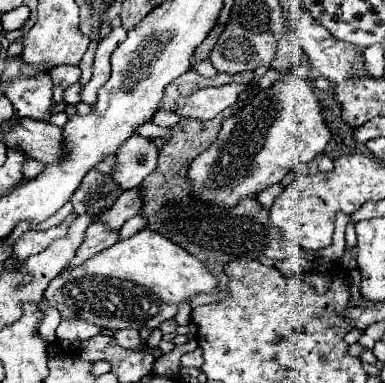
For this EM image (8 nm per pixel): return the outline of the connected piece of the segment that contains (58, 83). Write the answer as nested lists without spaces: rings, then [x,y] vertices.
[[[57,66],[49,74],[53,78],[53,102],[61,102],[65,88],[79,80],[81,70],[79,66]]]

